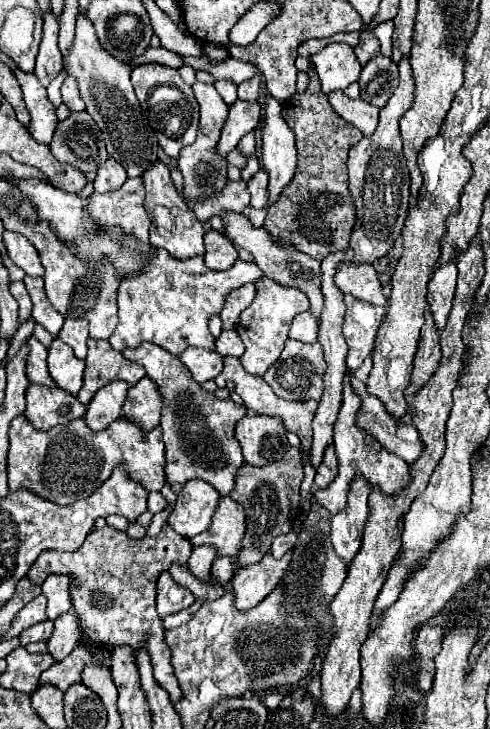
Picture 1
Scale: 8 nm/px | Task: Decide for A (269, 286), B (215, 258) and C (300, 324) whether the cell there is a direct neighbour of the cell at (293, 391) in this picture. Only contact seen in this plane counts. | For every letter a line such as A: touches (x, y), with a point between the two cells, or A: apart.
A: touches (277, 358)
B: apart
C: touches (303, 341)

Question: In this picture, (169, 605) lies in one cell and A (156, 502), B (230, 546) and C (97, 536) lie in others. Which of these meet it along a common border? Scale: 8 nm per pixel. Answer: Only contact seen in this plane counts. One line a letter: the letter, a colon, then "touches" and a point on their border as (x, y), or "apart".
A: apart
B: apart
C: touches (156, 593)

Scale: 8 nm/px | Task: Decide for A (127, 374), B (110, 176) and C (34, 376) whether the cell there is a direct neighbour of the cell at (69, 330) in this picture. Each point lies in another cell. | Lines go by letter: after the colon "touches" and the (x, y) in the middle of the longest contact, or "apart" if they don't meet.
A: touches (86, 348)
B: apart
C: apart

